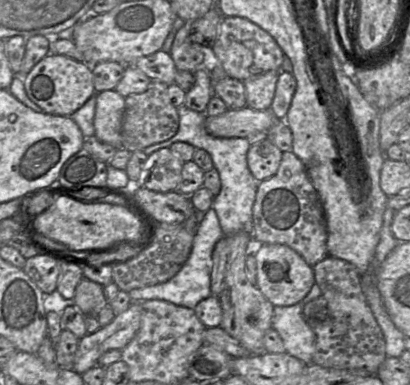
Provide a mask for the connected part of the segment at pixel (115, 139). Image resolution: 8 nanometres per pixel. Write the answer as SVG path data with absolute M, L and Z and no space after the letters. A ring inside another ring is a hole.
M116 90L97 93L94 116L95 136L101 141L122 148L122 123L125 97Z

